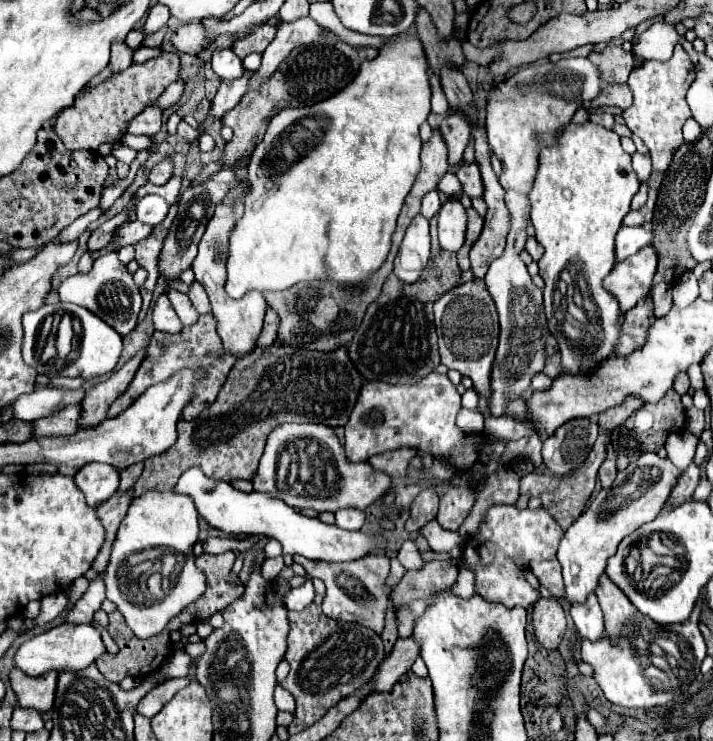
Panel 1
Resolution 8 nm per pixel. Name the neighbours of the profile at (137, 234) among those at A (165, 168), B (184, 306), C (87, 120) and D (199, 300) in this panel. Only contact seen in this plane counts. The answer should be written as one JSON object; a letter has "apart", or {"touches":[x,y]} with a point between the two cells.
{"A":"apart","B":"apart","C":"apart","D":"apart"}

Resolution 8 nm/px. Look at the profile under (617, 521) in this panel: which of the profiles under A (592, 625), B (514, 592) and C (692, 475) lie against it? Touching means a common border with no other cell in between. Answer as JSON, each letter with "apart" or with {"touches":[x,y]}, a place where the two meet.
{"A":{"touches":[584,600]},"B":{"touches":[561,565]},"C":{"touches":[672,489]}}

